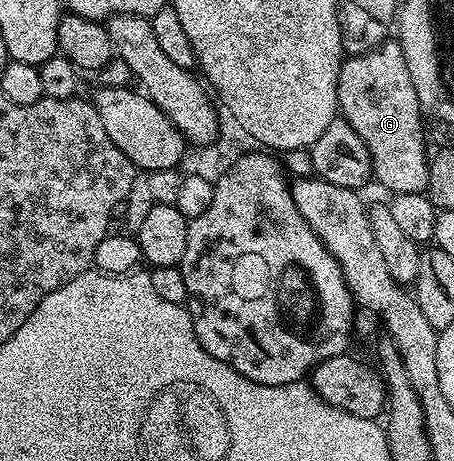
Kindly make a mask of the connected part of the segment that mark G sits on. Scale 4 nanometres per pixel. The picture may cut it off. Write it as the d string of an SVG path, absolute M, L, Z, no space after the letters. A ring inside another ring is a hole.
M388 39L376 49L367 53L356 53L347 56L342 63L338 76L338 112L342 118L364 139L364 147L368 147L368 155L374 168L373 180L379 181L391 194L426 192L430 163L428 160L428 136L424 128L424 114L420 107L420 99L416 99L416 91L412 87L412 79L408 75L408 67L404 63L404 51L397 40Z

